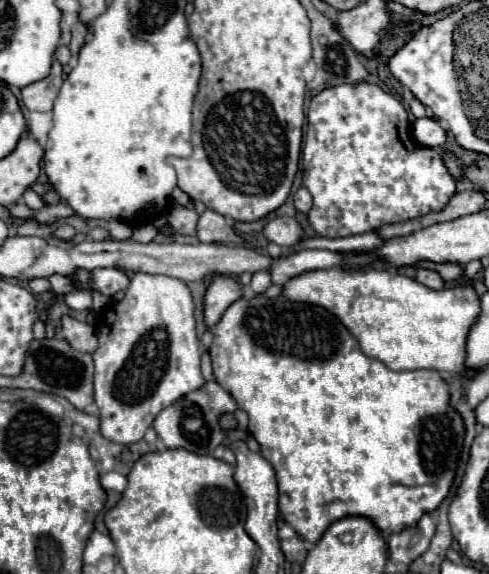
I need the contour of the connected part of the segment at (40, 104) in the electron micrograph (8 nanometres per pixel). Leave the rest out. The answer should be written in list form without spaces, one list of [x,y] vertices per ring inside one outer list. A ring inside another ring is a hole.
[[[51,65],[49,77],[21,89],[21,99],[29,111],[51,111],[61,89],[61,65]]]

